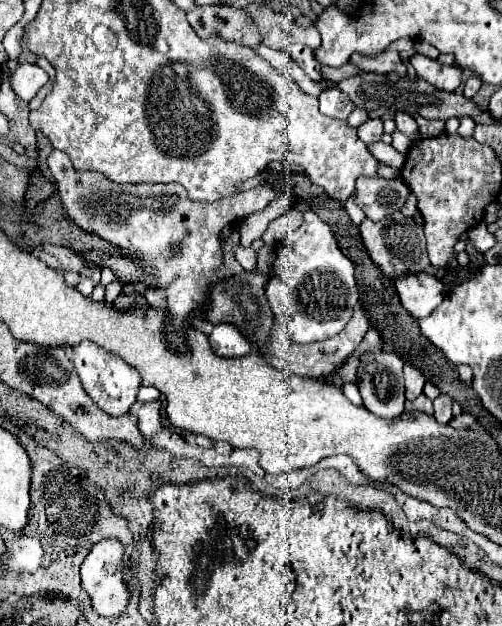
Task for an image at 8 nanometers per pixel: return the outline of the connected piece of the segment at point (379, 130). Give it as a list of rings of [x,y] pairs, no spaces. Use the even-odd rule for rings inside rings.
[[[369,118],[367,122],[363,122],[357,128],[357,134],[359,134],[359,138],[365,144],[371,144],[371,142],[381,140],[381,134],[383,134],[383,122],[381,122],[381,118]]]

